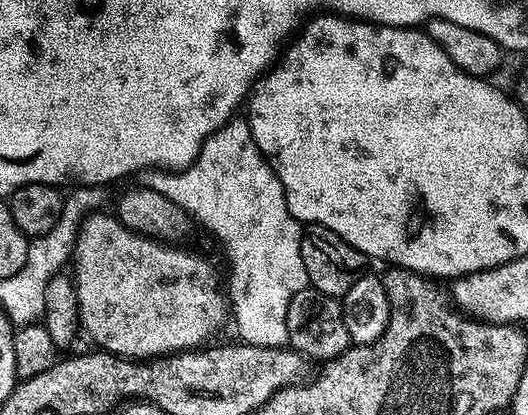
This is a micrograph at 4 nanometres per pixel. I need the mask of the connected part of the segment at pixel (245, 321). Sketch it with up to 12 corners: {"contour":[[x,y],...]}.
{"contour":[[247,120],[149,169],[224,244],[239,340],[288,345],[302,225]]}

